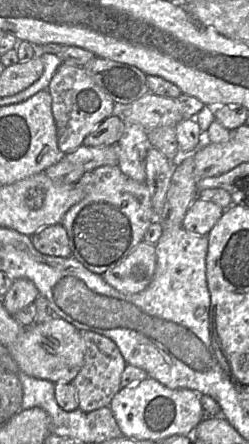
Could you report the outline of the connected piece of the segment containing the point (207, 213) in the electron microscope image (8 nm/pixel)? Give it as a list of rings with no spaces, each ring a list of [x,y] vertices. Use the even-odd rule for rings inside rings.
[[[197,197],[190,205],[182,227],[190,233],[207,236],[220,220],[224,211],[217,204]]]

